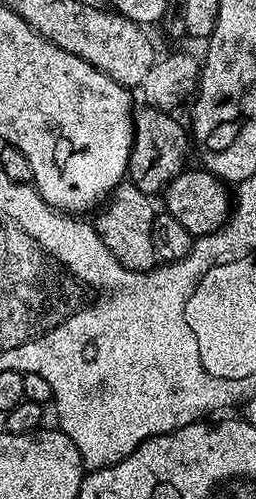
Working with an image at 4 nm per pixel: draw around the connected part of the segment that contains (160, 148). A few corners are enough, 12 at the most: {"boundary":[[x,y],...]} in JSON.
{"boundary":[[134,112],[129,182],[152,197],[185,169],[189,131],[172,112]]}

